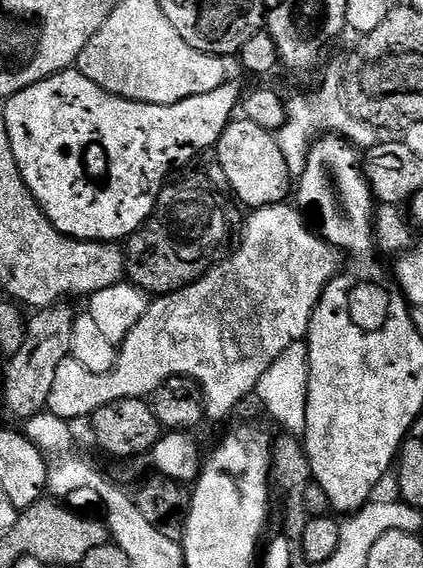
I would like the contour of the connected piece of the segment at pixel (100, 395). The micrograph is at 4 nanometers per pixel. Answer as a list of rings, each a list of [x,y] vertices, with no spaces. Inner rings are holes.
[[[288,203],[268,205],[264,209],[249,212],[246,220],[243,222],[242,236],[239,238],[239,241],[235,248],[225,256],[223,261],[212,266],[212,268],[200,276],[198,280],[186,286],[185,289],[180,289],[176,293],[165,293],[157,296],[155,300],[149,304],[148,309],[142,317],[138,319],[133,329],[126,334],[123,341],[118,345],[116,365],[111,373],[95,373],[93,369],[82,367],[82,363],[78,363],[77,361],[71,359],[63,361],[58,367],[57,373],[54,374],[54,391],[48,400],[47,412],[54,414],[55,417],[61,417],[61,419],[66,422],[75,423],[79,417],[84,417],[84,419],[91,418],[92,414],[100,410],[100,407],[106,403],[114,403],[118,399],[130,399],[131,397],[147,398],[162,382],[168,381],[172,377],[188,377],[190,380],[196,382],[200,387],[201,393],[204,394],[205,414],[207,414],[209,418],[213,417],[216,421],[222,420],[243,397],[251,398],[256,392],[258,379],[262,379],[262,375],[271,367],[274,363],[274,359],[278,359],[278,355],[282,351],[286,351],[286,347],[290,347],[294,341],[304,341],[305,338],[307,338],[308,324],[312,321],[312,312],[316,309],[321,295],[324,294],[324,288],[332,282],[332,278],[335,277],[338,272],[338,266],[336,266],[337,250],[329,245],[323,237],[313,232],[304,214]]]

